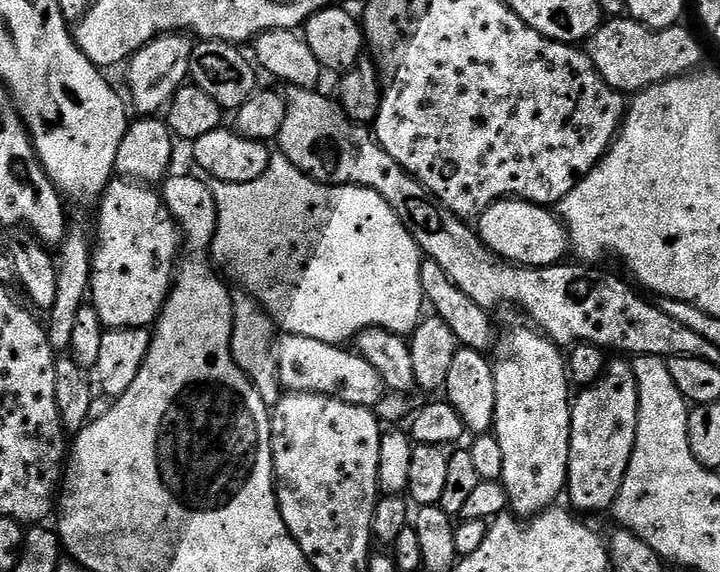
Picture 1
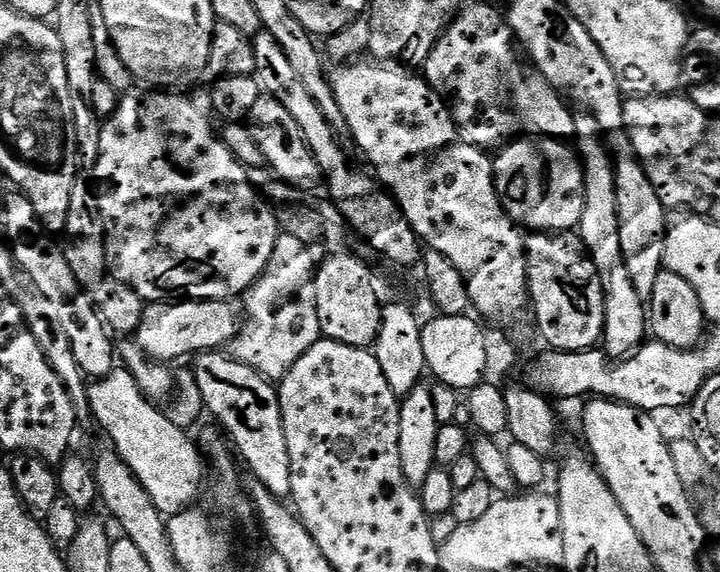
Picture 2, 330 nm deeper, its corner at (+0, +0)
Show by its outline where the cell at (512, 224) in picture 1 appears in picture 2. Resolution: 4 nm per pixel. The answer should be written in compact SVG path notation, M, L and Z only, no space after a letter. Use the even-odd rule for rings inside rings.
M528 138L499 149L492 165L496 193L508 217L521 229L536 234L564 234L575 229L584 205L584 169L567 143L551 138Z

